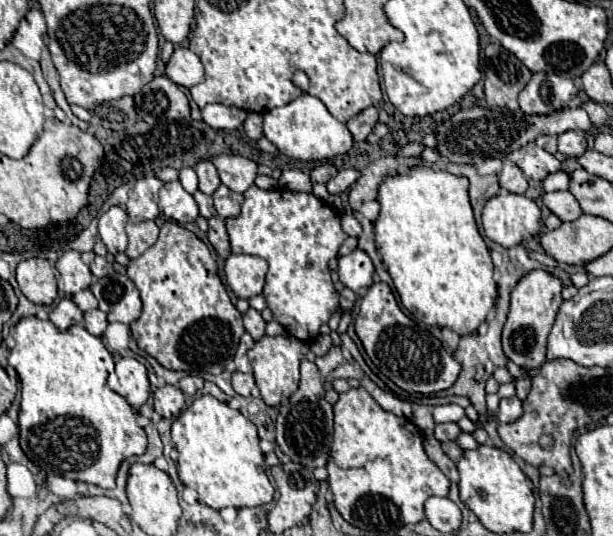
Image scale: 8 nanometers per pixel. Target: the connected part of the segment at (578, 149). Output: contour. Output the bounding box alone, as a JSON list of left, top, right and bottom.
[558,131,588,159]

